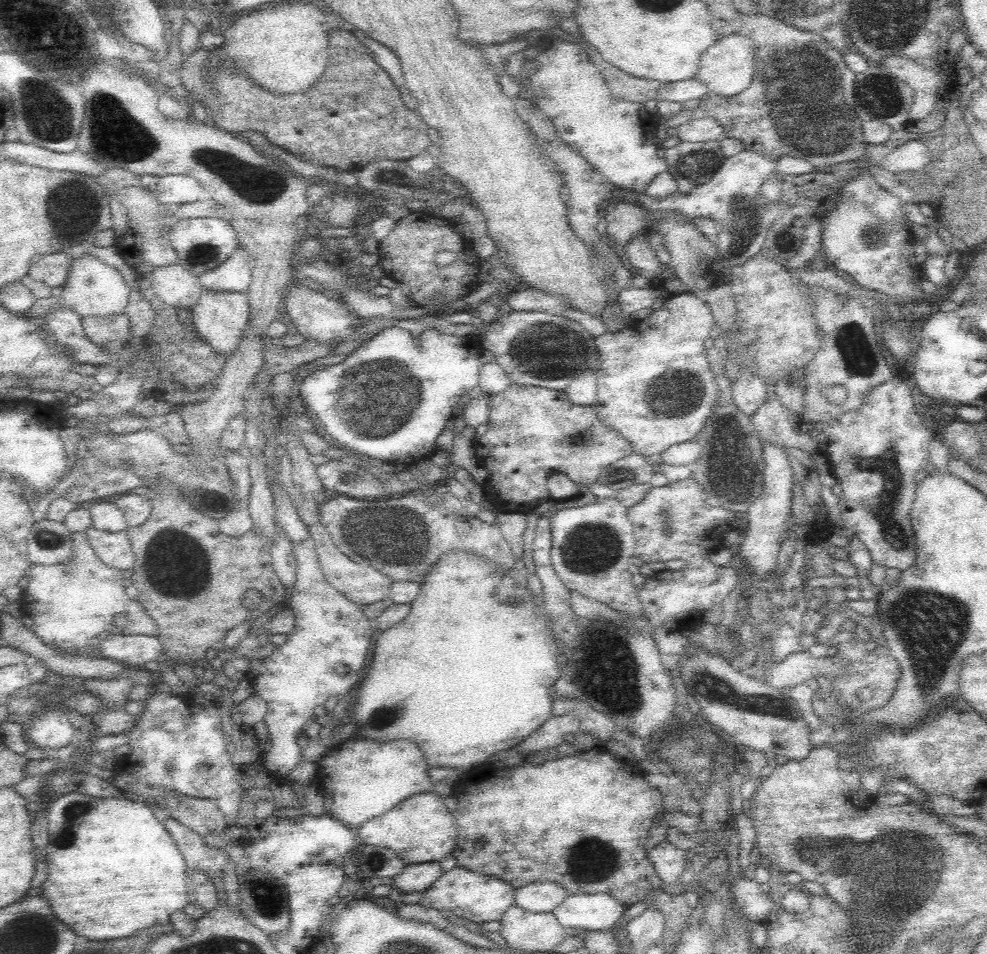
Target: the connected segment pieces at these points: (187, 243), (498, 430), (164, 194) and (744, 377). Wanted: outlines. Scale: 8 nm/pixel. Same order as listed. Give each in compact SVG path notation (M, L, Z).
M214 217L177 219L168 232L168 239L177 253L178 262L198 277L228 260L240 248L235 230L230 228L228 222Z
M510 384L504 392L489 395L489 419L486 432L476 440L475 455L478 466L486 468L490 474L484 486L485 500L498 512L519 512L529 514L541 498L548 498L547 478L552 473L561 472L570 480L583 486L596 483L600 472L616 460L633 452L624 437L612 431L596 415L595 406L574 406L568 404L566 392L550 390L542 386L522 386Z
M182 175L162 176L156 186L156 197L162 204L196 202L202 186L198 180Z
M742 370L733 380L732 399L738 410L751 417L762 404L767 402L766 381L750 370Z

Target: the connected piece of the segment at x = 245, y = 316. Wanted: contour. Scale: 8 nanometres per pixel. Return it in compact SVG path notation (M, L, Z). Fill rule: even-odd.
M203 290L196 306L191 308L192 320L197 335L216 353L228 358L238 346L250 316L247 293L216 292Z

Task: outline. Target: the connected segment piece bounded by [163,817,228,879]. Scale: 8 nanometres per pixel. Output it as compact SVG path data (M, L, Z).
M167 817L163 820L168 828L168 833L172 834L174 842L184 854L184 860L188 868L199 868L206 870L210 879L216 875L223 878L225 863L227 862L228 851L224 847L212 848L204 843L204 837L192 832L187 826L174 818Z

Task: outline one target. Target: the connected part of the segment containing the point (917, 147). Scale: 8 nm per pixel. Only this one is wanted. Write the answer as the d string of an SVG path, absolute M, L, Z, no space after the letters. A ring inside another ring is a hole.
M918 139L908 140L899 148L889 151L880 161L881 168L893 174L910 171L920 171L931 159L929 149Z

